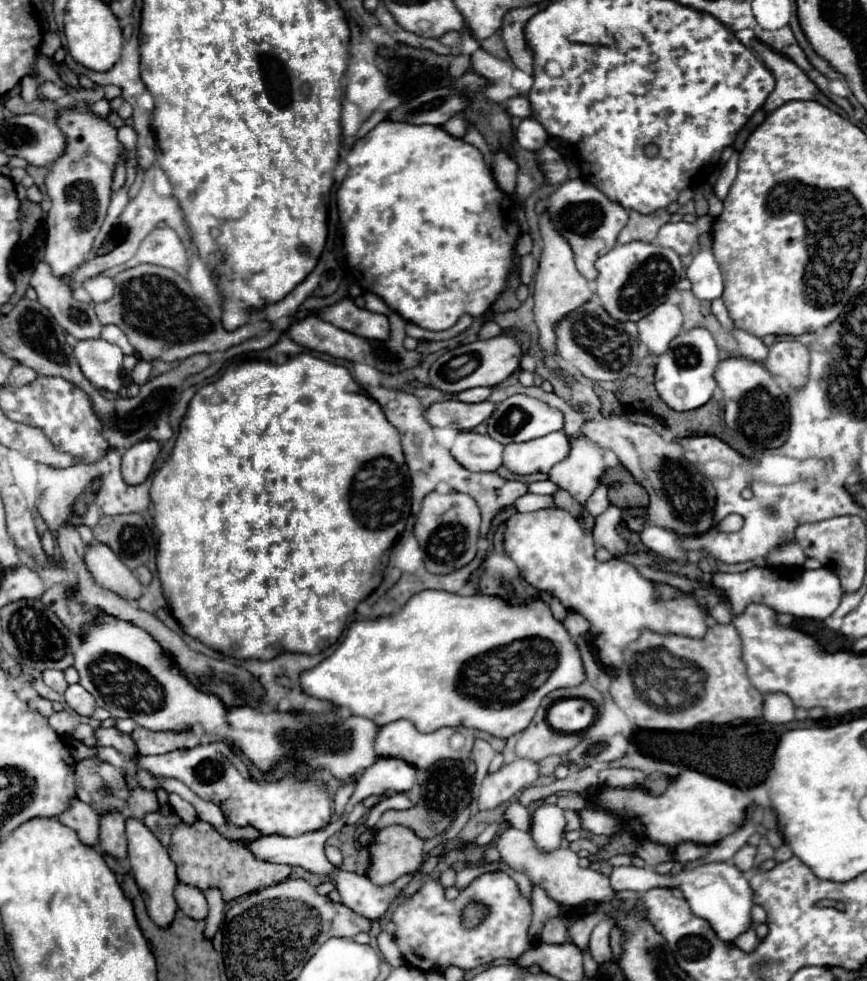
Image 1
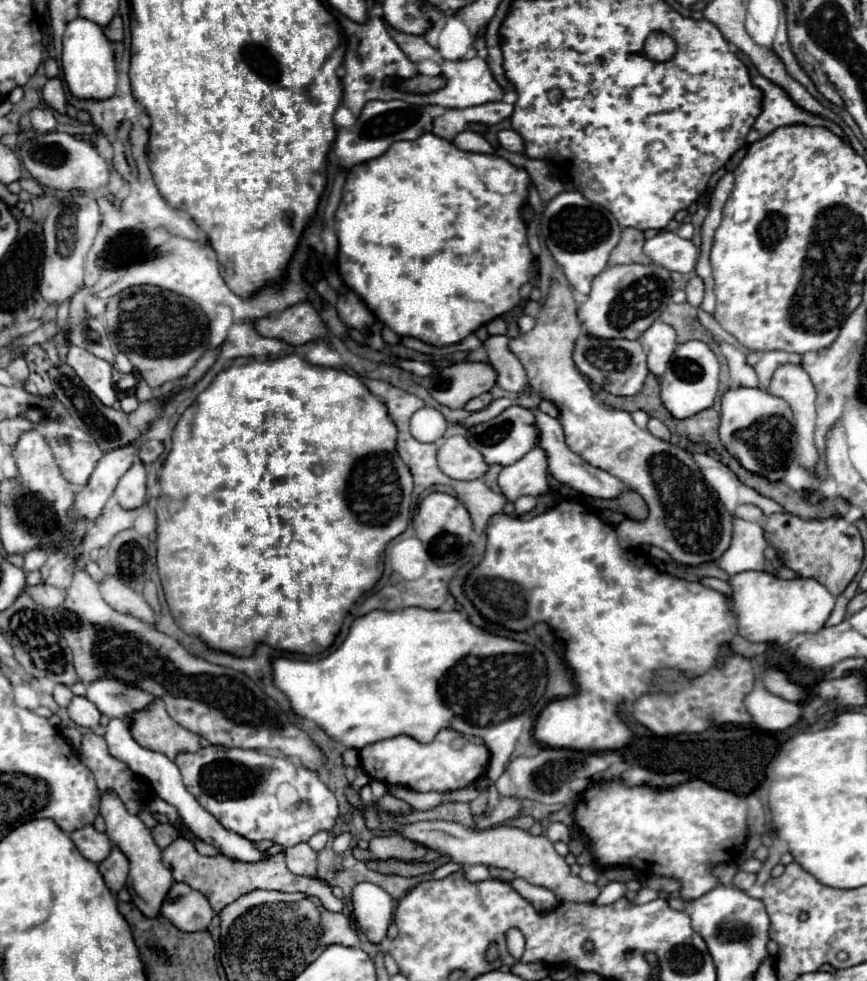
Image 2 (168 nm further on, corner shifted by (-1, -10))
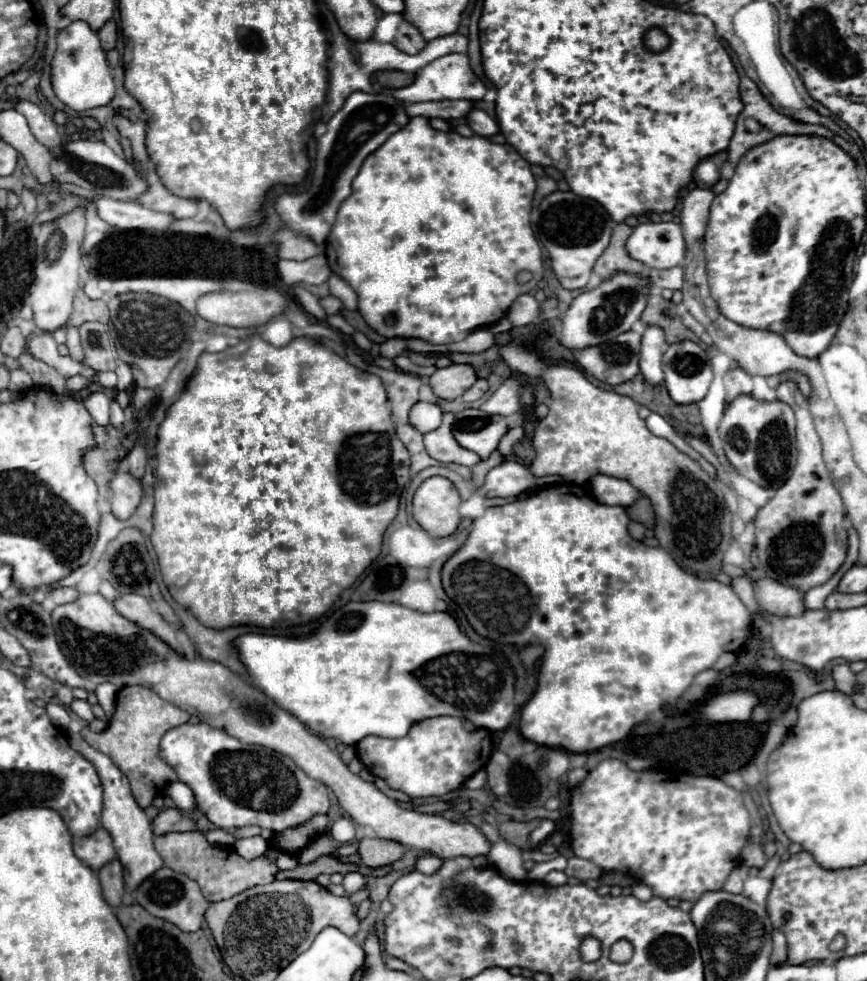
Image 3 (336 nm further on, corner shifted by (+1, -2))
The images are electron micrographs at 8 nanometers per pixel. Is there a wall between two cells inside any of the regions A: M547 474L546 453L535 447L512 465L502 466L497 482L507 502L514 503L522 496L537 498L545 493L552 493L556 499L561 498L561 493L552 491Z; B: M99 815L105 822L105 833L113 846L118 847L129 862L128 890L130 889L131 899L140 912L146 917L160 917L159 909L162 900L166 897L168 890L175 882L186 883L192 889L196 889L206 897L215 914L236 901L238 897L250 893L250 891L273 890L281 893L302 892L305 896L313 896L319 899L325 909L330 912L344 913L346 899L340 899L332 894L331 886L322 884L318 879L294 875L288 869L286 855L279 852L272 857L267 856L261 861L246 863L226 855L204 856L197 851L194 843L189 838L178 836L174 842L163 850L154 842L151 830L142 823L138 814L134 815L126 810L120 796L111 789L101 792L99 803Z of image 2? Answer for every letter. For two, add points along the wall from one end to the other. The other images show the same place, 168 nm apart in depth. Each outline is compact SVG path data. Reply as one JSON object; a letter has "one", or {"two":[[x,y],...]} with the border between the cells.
{"A":"one","B":{"two":[[162,850],[161,860],[168,866],[175,881]]}}

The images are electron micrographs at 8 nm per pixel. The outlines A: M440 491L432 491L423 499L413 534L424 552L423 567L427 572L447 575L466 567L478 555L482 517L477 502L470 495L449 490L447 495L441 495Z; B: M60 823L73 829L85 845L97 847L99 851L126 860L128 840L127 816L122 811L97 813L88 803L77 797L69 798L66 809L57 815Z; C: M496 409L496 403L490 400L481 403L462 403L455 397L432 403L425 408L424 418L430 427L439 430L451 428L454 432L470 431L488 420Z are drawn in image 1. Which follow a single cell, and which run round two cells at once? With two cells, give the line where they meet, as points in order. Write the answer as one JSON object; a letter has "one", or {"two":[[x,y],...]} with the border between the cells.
{"A":"one","B":{"two":[[100,813],[98,815],[98,844]]},"C":"one"}

